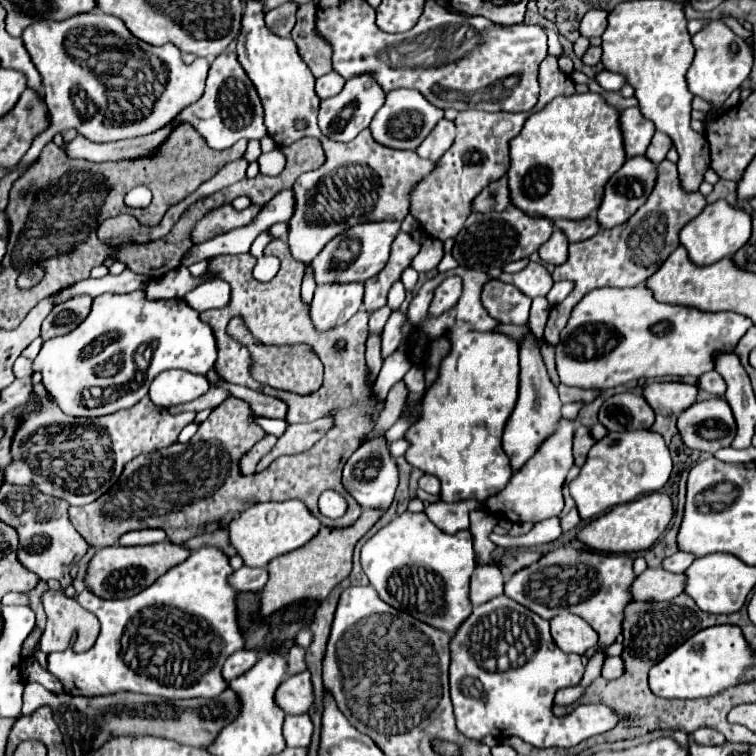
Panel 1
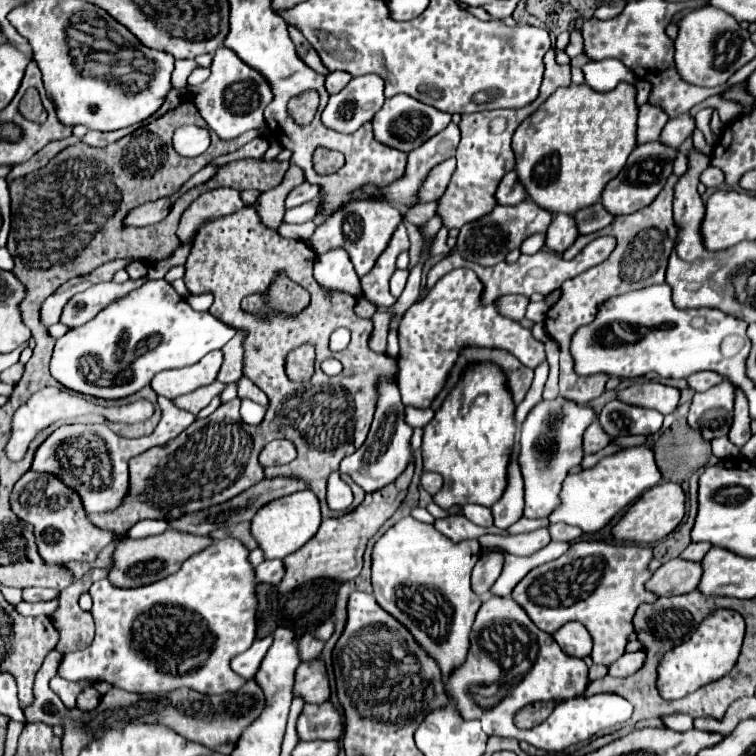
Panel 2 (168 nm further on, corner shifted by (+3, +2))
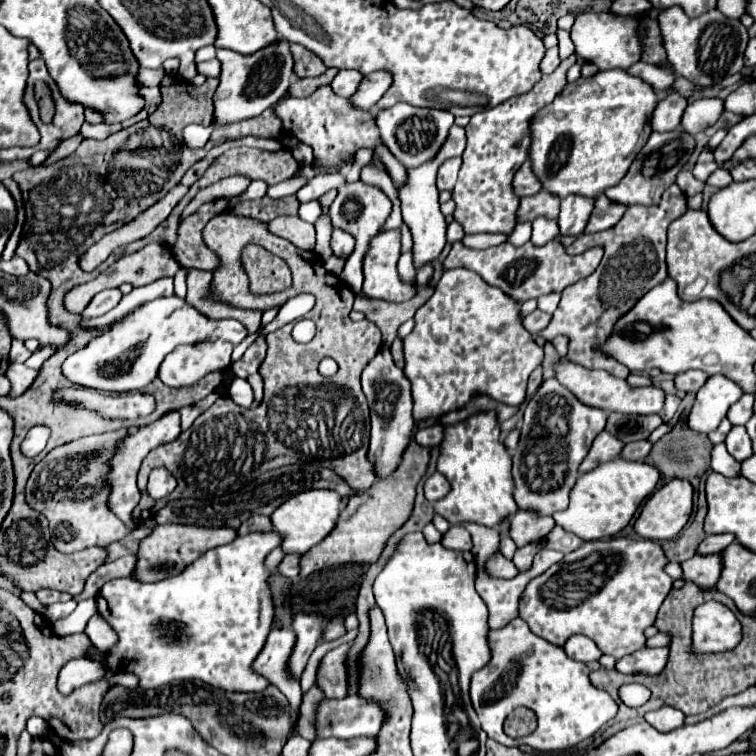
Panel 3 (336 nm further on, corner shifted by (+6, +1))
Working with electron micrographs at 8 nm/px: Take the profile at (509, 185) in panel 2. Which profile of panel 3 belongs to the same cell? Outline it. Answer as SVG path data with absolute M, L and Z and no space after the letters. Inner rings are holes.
M529 161L523 163L523 167L519 167L519 171L515 173L513 191L515 191L515 195L519 195L519 197L535 195L535 193L541 191L541 183L539 183L539 179L533 175Z

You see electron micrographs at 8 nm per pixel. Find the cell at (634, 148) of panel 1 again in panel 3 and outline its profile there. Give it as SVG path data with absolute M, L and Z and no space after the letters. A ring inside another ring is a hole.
M679 93L667 95L655 107L655 113L651 117L651 129L653 131L673 131L675 127L679 127L685 107L687 107L687 99L683 95Z

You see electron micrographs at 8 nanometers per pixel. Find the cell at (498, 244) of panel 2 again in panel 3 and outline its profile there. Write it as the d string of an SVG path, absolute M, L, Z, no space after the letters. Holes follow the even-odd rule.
M539 191L537 195L523 197L519 205L519 223L533 221L537 217L557 219L559 215L559 199L547 191Z

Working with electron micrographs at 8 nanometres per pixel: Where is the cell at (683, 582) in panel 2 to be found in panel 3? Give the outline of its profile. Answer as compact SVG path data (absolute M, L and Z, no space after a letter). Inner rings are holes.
M695 555L681 563L683 581L695 583L699 587L713 587L721 573L719 555Z

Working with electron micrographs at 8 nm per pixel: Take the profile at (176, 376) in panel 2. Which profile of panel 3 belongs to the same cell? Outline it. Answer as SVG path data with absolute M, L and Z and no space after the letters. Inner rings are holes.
M227 341L177 347L161 363L159 379L167 387L193 385L211 371L227 369L227 365L231 361L231 351L233 351L233 345Z

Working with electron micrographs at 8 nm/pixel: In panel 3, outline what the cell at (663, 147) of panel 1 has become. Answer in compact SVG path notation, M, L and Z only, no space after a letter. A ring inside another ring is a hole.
M713 97L695 99L687 105L687 111L683 113L683 123L679 125L679 129L687 131L689 135L697 135L705 131L709 125L717 123L721 113L723 113L721 99L713 99Z

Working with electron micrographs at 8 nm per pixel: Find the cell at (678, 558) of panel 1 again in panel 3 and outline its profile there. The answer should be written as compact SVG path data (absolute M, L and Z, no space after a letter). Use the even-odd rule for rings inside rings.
M723 533L723 535L709 535L703 539L703 543L697 547L697 553L699 555L713 555L713 553L719 553L723 551L729 543L733 543L735 537L729 535L729 533Z

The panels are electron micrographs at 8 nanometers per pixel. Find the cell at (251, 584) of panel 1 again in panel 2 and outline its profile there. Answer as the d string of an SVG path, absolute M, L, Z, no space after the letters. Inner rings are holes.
M266 560L260 566L256 566L258 582L266 582L266 584L278 584L284 572L286 572L286 566L282 560Z

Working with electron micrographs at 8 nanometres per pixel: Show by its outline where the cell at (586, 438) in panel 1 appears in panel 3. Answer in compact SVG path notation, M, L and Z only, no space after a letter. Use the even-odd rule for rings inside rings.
M601 431L601 433L595 437L595 443L591 445L591 451L587 453L587 457L583 459L583 463L579 465L579 473L587 473L587 471L591 471L593 467L597 467L599 463L617 459L621 447L623 447L623 443L621 443L619 439L615 439L615 437L613 437L611 433L607 433L607 431Z

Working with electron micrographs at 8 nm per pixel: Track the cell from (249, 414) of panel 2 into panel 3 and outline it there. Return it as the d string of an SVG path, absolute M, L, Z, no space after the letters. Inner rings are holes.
M235 379L231 383L231 389L229 389L229 397L243 409L249 409L251 403L253 403L253 391L251 391L251 385L245 381L245 379Z

